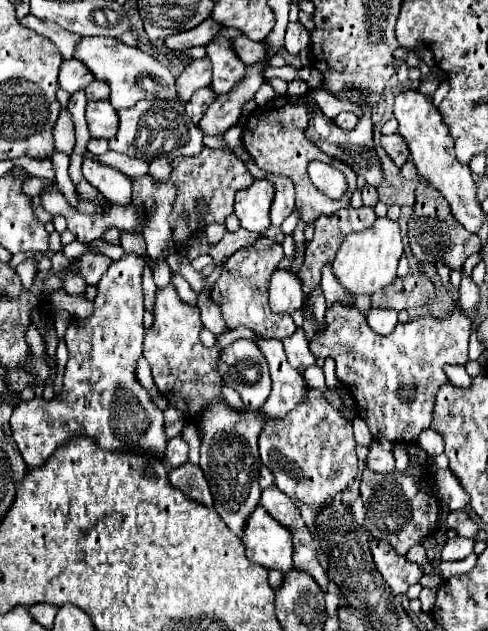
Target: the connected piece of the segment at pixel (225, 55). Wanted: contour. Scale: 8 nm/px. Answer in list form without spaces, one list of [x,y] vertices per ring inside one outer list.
[[[217,38],[215,42],[207,44],[207,56],[213,64],[213,90],[215,94],[225,94],[229,88],[233,88],[237,82],[241,82],[241,76],[245,74],[245,66],[229,48],[225,48],[225,38]]]

